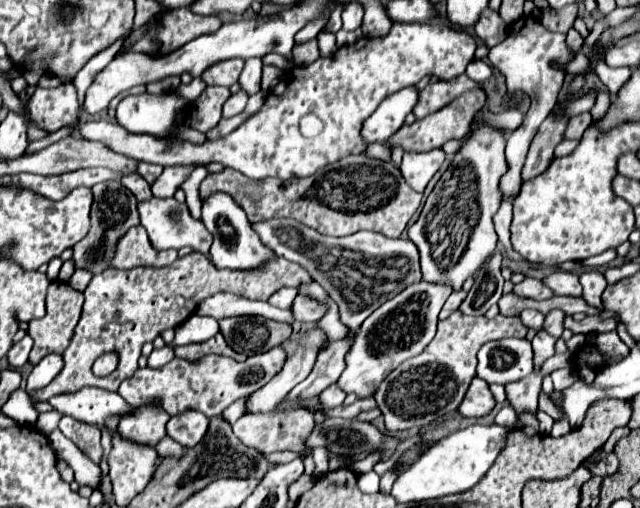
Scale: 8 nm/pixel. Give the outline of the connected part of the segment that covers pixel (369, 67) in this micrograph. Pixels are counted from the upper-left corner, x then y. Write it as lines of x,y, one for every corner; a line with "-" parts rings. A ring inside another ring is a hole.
394,24
386,36
378,38
360,38
352,46
338,48
332,56
318,58
316,62
308,66
294,66
292,70
284,72
280,82
268,92
262,108
250,116
246,122
242,122
234,132
228,136
204,142
200,146
190,142
178,142
176,138
154,138
144,134
128,134
122,126
110,122
110,120
90,120
80,122
78,114
77,90
74,84
64,84
60,88
36,88
36,92
30,96
30,118
32,122
46,130
48,134
54,134
60,128
72,128
78,130
82,140
90,142
102,142
112,152
118,152
122,156
130,156
134,160
144,160
160,166
188,166
188,164
210,164
210,162
222,162
228,168
234,168
242,172
244,176
252,180
262,178
306,178
312,176
316,170
324,168
326,164
334,164
336,160
342,160
350,154
362,154
366,150
366,142
360,136
362,122
376,110
382,98
386,98
390,92
396,92
400,88
406,88
410,84
420,82
426,74
436,76
438,80
450,80
454,76
460,76
468,62
474,60
476,40
450,24

